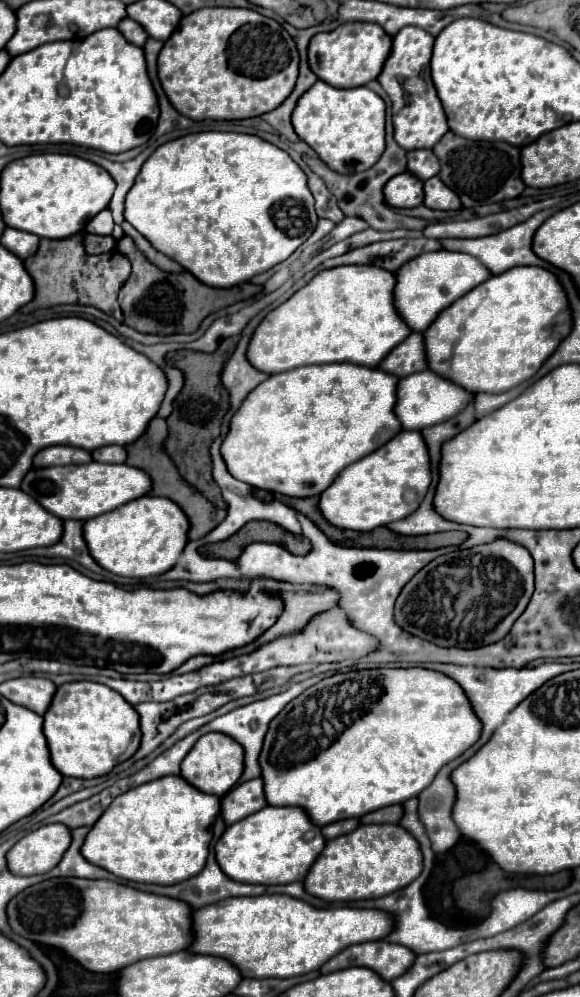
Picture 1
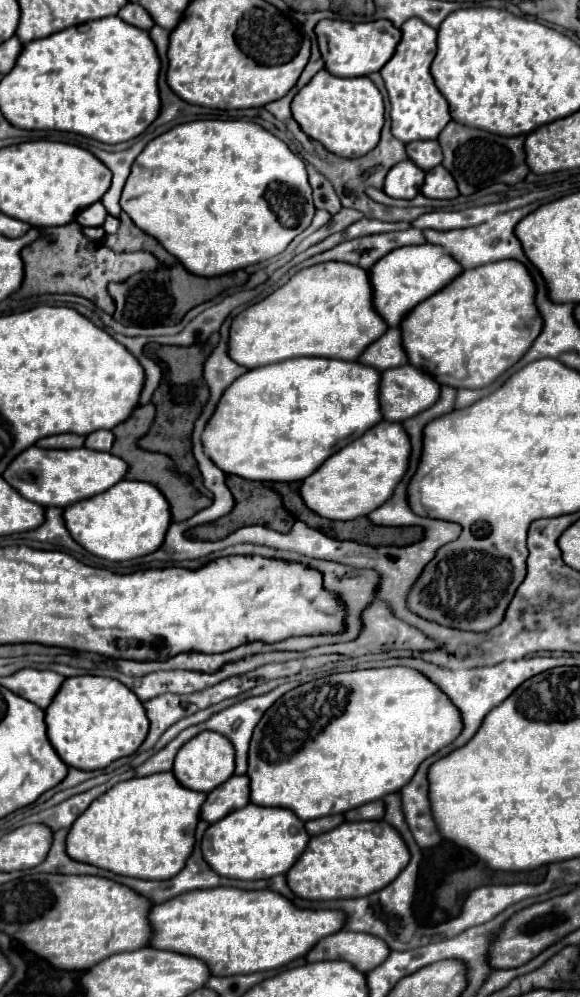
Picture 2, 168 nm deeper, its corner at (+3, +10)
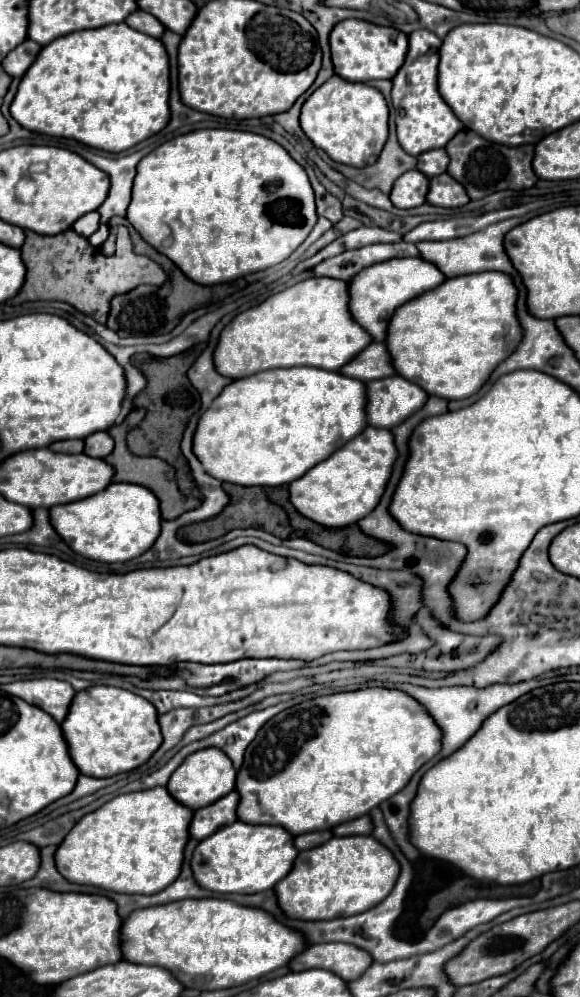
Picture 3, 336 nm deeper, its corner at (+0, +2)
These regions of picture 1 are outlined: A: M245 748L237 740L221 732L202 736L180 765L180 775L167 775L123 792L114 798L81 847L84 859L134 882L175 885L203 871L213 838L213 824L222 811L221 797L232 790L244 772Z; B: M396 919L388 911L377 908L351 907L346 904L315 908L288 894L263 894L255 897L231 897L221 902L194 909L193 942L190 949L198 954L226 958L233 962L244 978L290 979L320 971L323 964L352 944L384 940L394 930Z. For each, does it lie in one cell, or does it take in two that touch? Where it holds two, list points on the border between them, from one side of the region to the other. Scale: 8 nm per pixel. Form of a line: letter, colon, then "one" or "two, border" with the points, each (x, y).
A: two, border (180, 775), (202, 791), (215, 793), (220, 797)
B: one

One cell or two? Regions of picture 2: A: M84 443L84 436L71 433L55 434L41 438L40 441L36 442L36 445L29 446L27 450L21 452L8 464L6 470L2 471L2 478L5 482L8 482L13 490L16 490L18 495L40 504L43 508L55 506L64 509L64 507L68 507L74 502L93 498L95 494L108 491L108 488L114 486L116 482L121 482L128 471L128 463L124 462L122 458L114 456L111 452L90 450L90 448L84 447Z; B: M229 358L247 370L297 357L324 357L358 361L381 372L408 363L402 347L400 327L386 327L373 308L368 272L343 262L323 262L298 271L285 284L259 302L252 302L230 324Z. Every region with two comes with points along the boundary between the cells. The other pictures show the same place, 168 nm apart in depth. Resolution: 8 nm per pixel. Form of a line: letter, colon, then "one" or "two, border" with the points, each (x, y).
A: two, border (36, 445), (48, 448), (83, 447)
B: two, border (387, 327), (356, 358), (357, 360)

